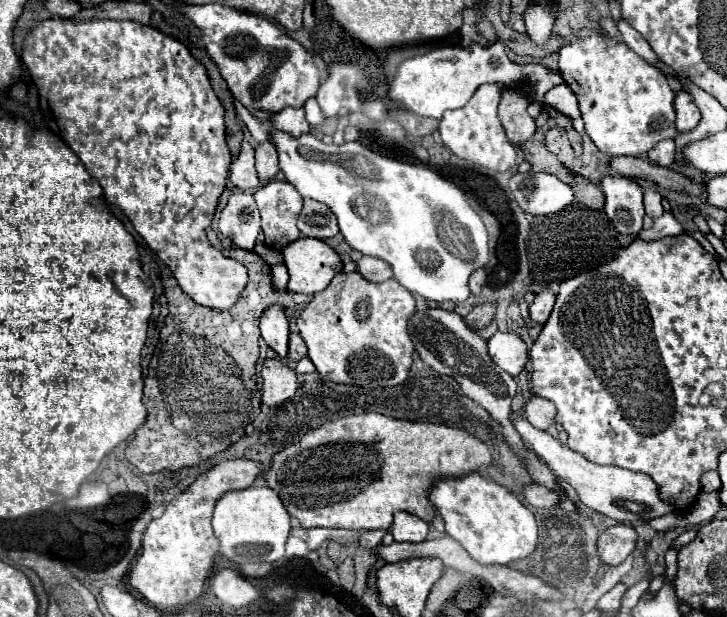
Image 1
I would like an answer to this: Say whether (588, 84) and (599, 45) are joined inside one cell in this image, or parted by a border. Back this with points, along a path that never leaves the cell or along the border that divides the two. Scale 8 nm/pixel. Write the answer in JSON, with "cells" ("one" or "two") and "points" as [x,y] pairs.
{"cells":"one","points":[[593,65]]}

